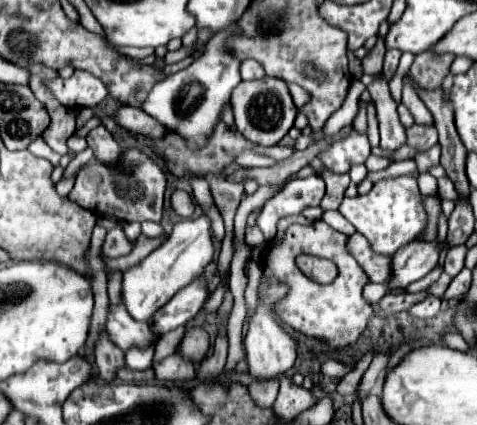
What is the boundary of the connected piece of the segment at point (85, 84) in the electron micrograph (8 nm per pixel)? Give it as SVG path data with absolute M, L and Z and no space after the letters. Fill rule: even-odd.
M76 69L70 79L56 77L52 81L46 81L44 85L68 109L96 107L108 97L106 85L98 77L82 69Z

